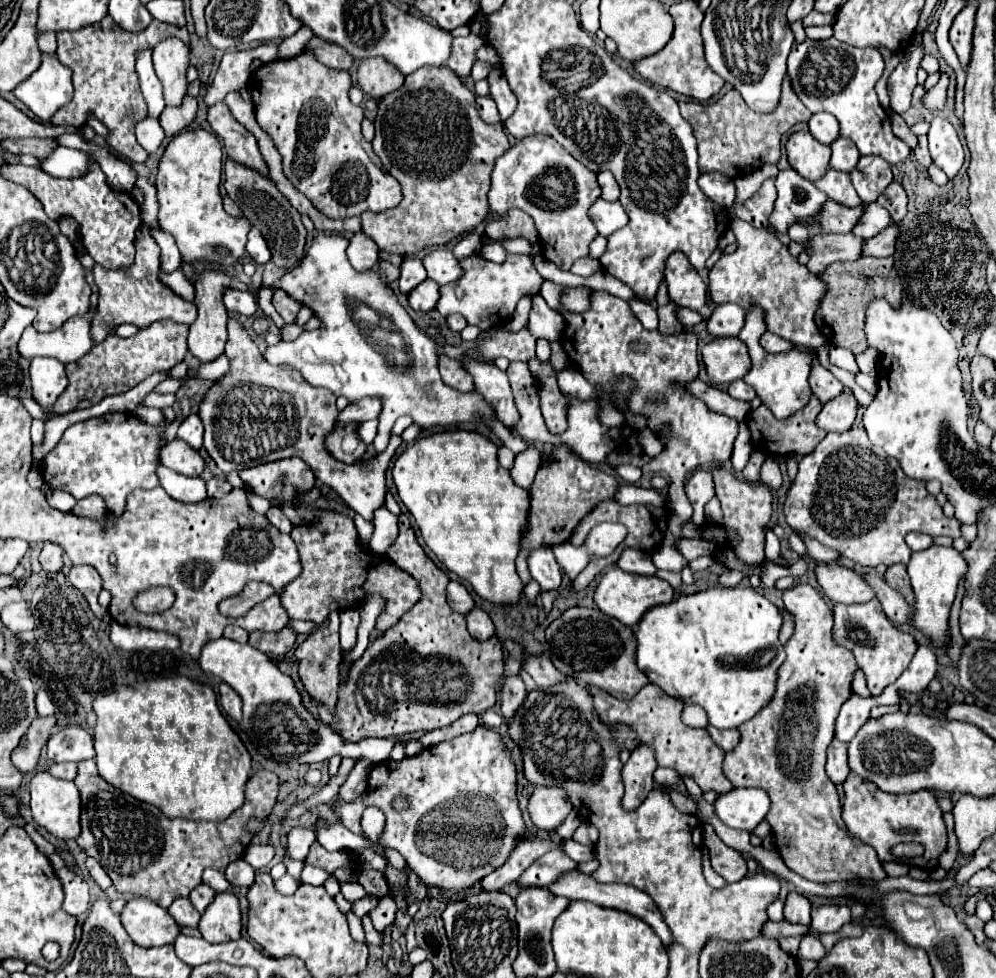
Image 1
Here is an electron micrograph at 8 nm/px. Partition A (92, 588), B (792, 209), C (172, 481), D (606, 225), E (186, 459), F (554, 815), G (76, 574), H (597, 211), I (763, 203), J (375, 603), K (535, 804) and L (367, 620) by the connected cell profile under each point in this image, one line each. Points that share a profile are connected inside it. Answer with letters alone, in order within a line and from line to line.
A G
B
C
D H
E
F K
I
J L

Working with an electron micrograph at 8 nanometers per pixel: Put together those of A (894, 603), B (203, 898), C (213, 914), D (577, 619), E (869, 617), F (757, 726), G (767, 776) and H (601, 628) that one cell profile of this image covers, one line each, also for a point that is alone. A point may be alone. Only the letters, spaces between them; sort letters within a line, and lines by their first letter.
A
B
C
D H
E
F G

